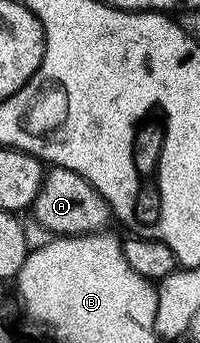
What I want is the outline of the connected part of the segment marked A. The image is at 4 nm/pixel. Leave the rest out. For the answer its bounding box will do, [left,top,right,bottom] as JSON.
[32,166,112,236]

